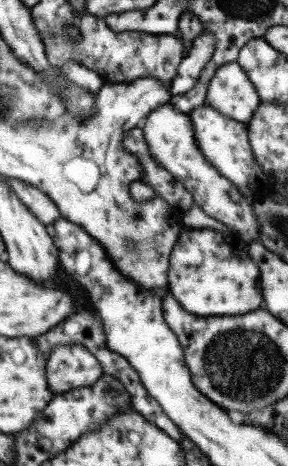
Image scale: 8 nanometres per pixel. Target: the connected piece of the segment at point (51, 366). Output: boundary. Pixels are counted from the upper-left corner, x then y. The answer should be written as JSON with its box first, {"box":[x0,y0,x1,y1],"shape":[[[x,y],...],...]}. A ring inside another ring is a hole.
{"box":[45,345,103,394],"shape":[[[57,345],[45,358],[45,378],[52,394],[92,385],[103,372],[96,358],[81,345]]]}

